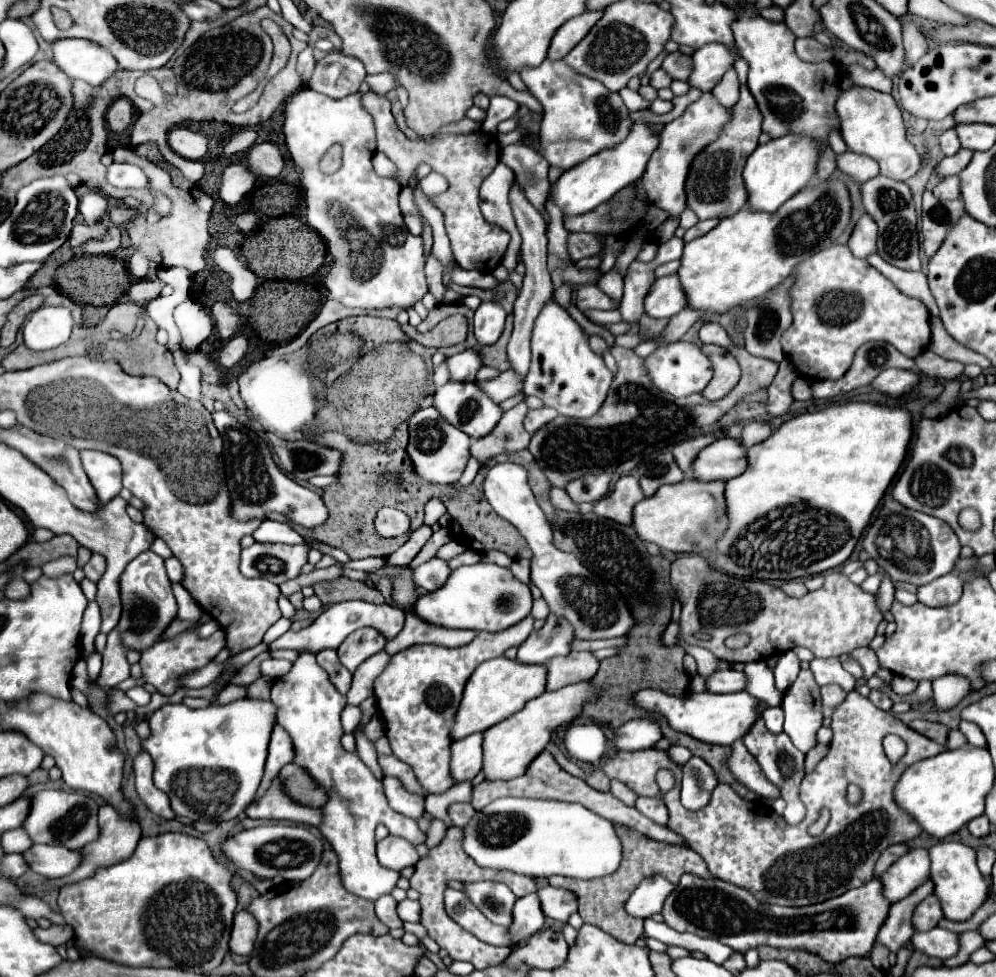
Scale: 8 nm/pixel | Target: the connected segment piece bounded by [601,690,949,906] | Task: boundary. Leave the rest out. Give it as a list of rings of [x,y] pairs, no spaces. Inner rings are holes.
[[[855,690],[835,708],[831,720],[833,740],[829,752],[801,782],[799,798],[807,808],[807,816],[795,826],[781,818],[776,820],[774,812],[763,802],[743,800],[729,784],[719,784],[705,808],[695,812],[687,810],[679,800],[681,766],[673,764],[663,750],[615,752],[603,762],[601,770],[609,778],[627,784],[637,796],[663,796],[669,808],[667,826],[689,842],[689,846],[707,862],[707,868],[715,878],[747,888],[759,902],[779,906],[817,904],[873,880],[875,862],[887,846],[909,842],[921,834],[919,824],[893,802],[893,784],[903,770],[915,762],[913,754],[917,754],[917,760],[925,760],[949,750],[915,732],[891,712],[875,708],[869,698],[859,696]],[[887,734],[897,734],[907,744],[907,752],[897,764],[891,764],[883,752],[881,740]],[[663,768],[671,770],[675,776],[675,786],[667,794],[659,792],[655,780],[657,772]],[[849,784],[857,784],[863,790],[863,800],[855,808],[845,800]],[[821,808],[829,808],[831,820],[821,836],[809,836],[807,826],[817,820]]]

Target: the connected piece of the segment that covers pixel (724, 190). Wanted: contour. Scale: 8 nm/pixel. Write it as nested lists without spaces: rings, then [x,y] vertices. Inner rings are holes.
[[[741,86],[741,94],[737,104],[733,106],[733,118],[725,126],[719,140],[709,144],[691,164],[689,176],[687,176],[687,206],[699,216],[699,220],[707,218],[723,218],[731,216],[731,212],[745,206],[745,188],[741,180],[741,188],[737,184],[737,166],[741,162],[741,170],[745,166],[747,156],[757,148],[757,138],[761,134],[761,112],[757,108],[755,98],[751,96],[747,86]],[[741,202],[741,206],[737,206]]]

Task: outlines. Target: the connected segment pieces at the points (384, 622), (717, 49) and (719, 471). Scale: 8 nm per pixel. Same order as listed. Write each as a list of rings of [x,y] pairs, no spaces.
[[[351,600],[351,602],[339,602],[339,604],[333,604],[329,608],[325,608],[317,620],[313,622],[313,626],[309,628],[303,628],[299,632],[285,632],[281,638],[273,640],[269,644],[269,650],[279,650],[279,648],[291,648],[291,650],[297,650],[297,652],[311,652],[311,654],[317,654],[321,652],[323,648],[337,648],[353,630],[357,628],[365,628],[365,626],[371,626],[375,630],[379,630],[385,638],[393,638],[395,634],[401,632],[405,624],[405,610],[397,608],[397,606],[391,606],[391,604],[371,604],[371,602],[359,602],[359,600]]]
[[[707,44],[693,54],[693,70],[687,84],[703,92],[713,90],[713,86],[723,78],[723,74],[733,66],[735,58],[723,44]]]
[[[721,438],[699,452],[691,464],[691,478],[727,482],[743,474],[745,466],[745,448],[733,438]]]

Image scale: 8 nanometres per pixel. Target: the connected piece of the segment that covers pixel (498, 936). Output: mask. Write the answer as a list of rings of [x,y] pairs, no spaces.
[[[447,888],[445,890],[445,910],[451,916],[451,920],[455,920],[461,928],[471,932],[479,940],[483,940],[487,944],[493,944],[493,946],[515,948],[515,942],[511,940],[509,928],[499,928],[497,924],[491,924],[479,912],[479,908],[475,908],[471,904],[471,900],[465,898],[463,892]]]

